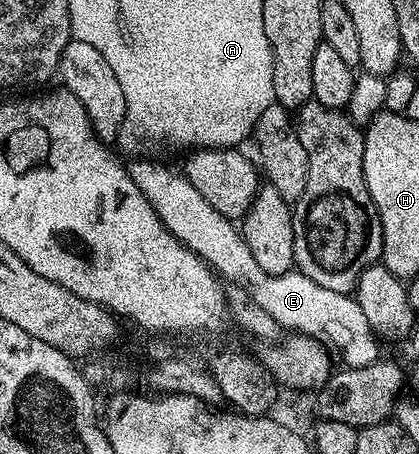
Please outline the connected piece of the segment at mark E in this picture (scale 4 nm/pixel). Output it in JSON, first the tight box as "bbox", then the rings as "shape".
{"bbox":[125,156,380,368],"shape":[[[140,156],[127,159],[125,166],[132,182],[152,203],[158,217],[165,219],[169,210],[176,209],[173,233],[177,240],[205,260],[224,280],[226,278],[242,288],[250,287],[248,295],[276,320],[282,330],[303,336],[317,334],[331,349],[342,348],[341,363],[348,368],[368,366],[380,359],[377,348],[380,341],[368,326],[368,318],[364,318],[364,310],[360,310],[353,295],[316,286],[312,278],[297,270],[266,276],[264,270],[256,266],[252,254],[248,254],[239,227],[213,209],[183,173]]]}

